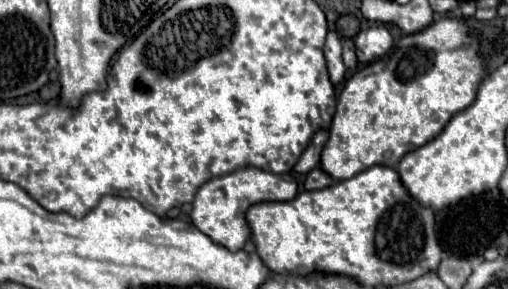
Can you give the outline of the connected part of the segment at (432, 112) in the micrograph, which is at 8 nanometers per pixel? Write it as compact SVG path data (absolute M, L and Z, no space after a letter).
M440 19L418 33L402 37L392 53L384 59L358 69L346 81L340 93L330 137L322 149L322 171L336 181L344 181L372 165L396 167L406 153L432 141L432 137L444 129L454 113L466 109L476 99L478 85L484 77L484 65L480 61L478 49L480 43L468 33L464 23L456 19Z

